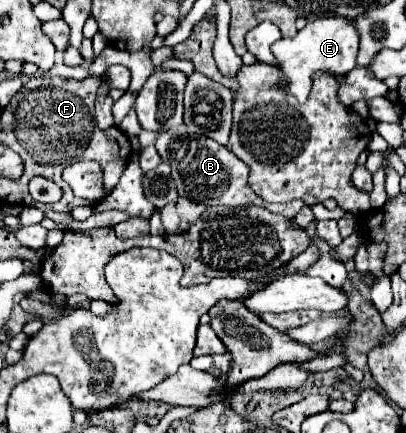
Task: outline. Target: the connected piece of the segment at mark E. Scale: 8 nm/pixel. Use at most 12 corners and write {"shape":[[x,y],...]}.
{"shape":[[318,18],[272,44],[284,92],[304,102],[312,76],[356,66],[352,20]]}

